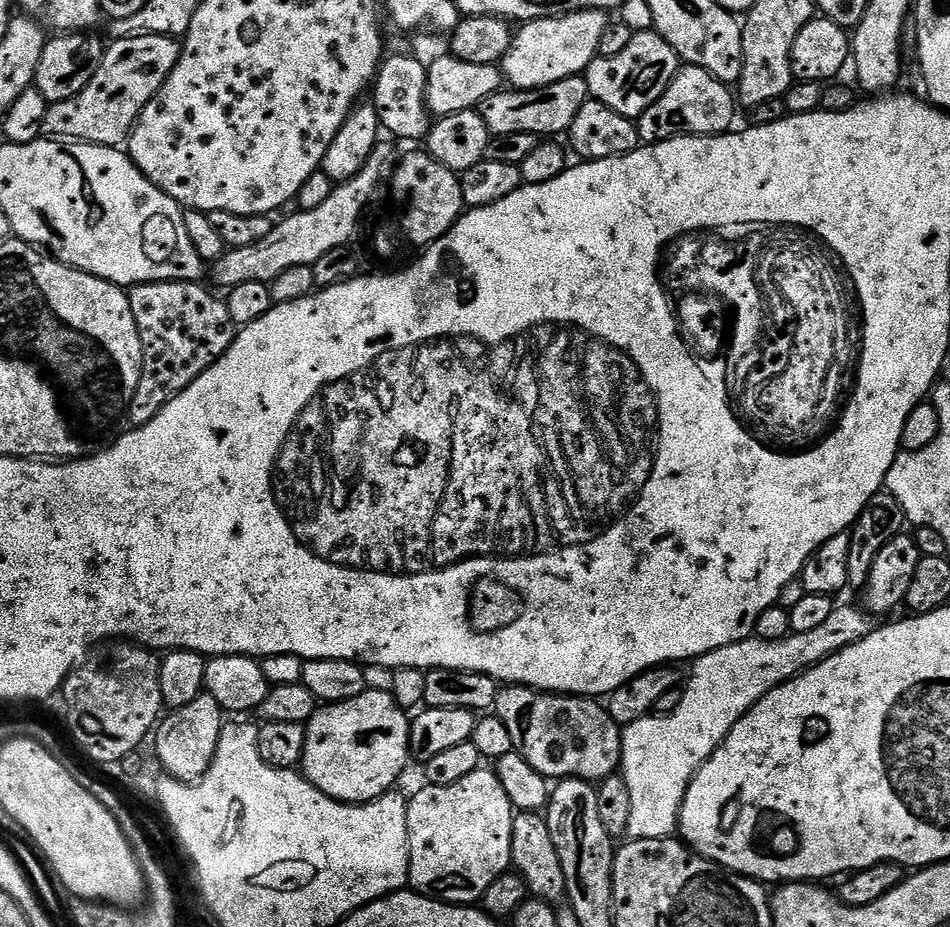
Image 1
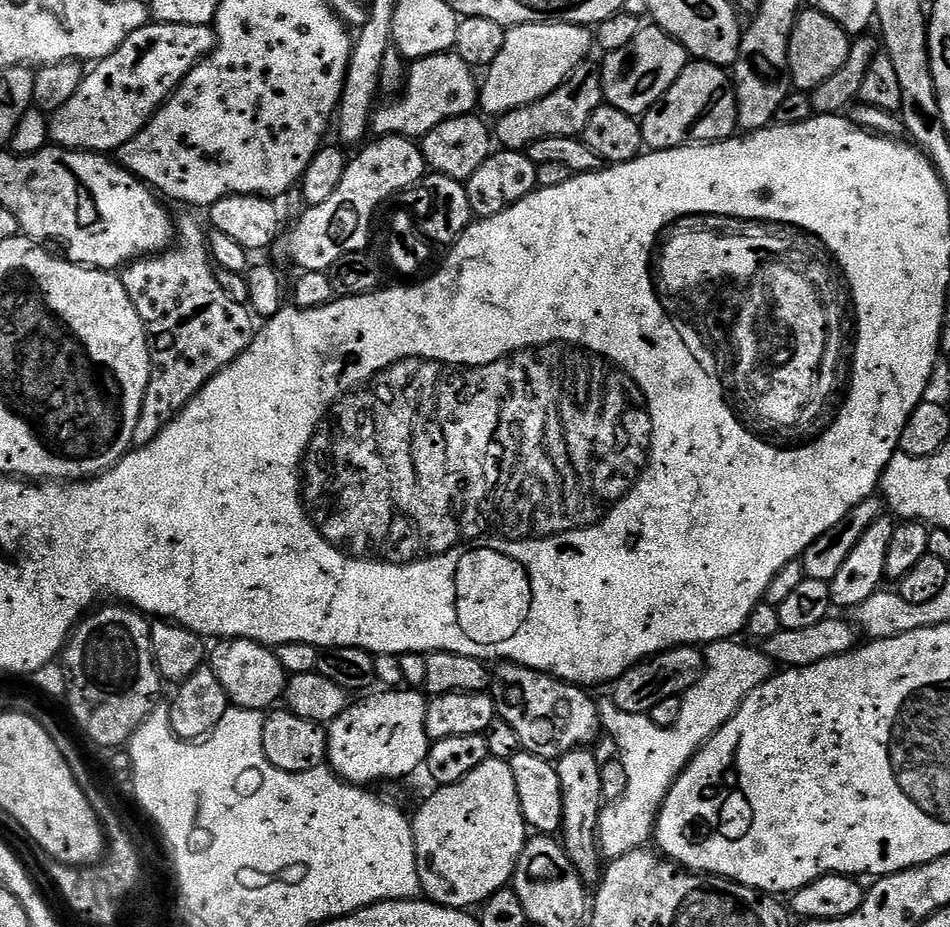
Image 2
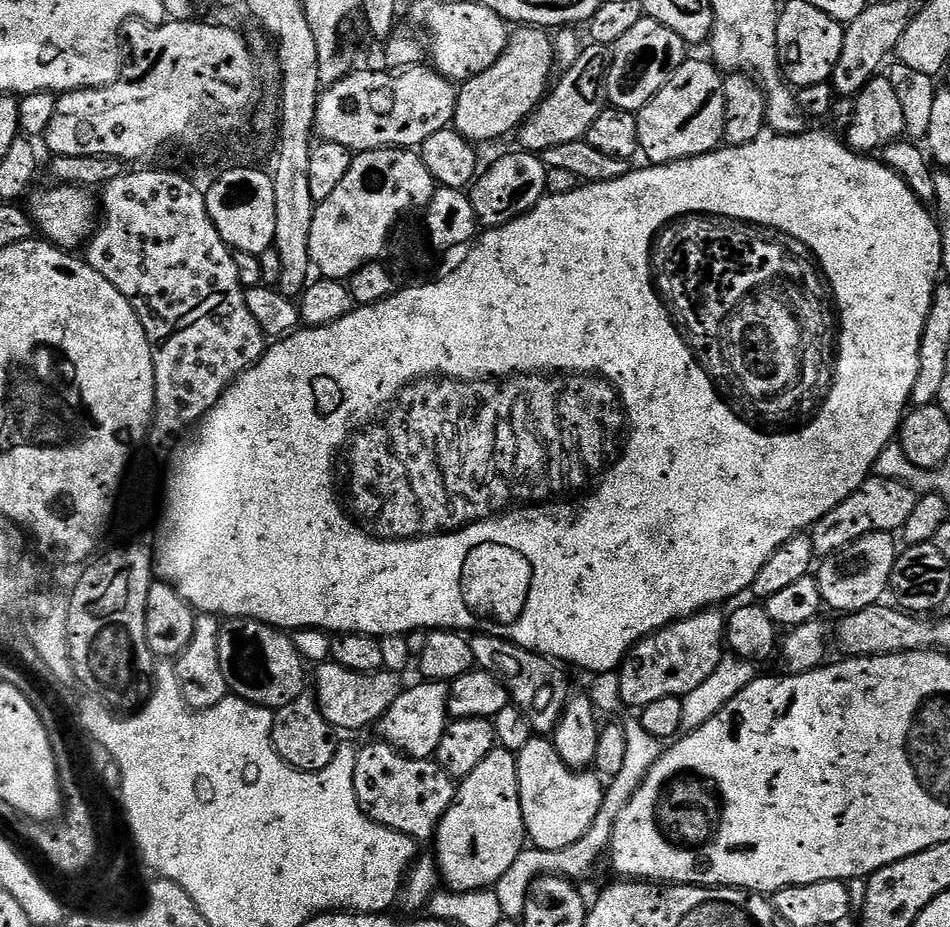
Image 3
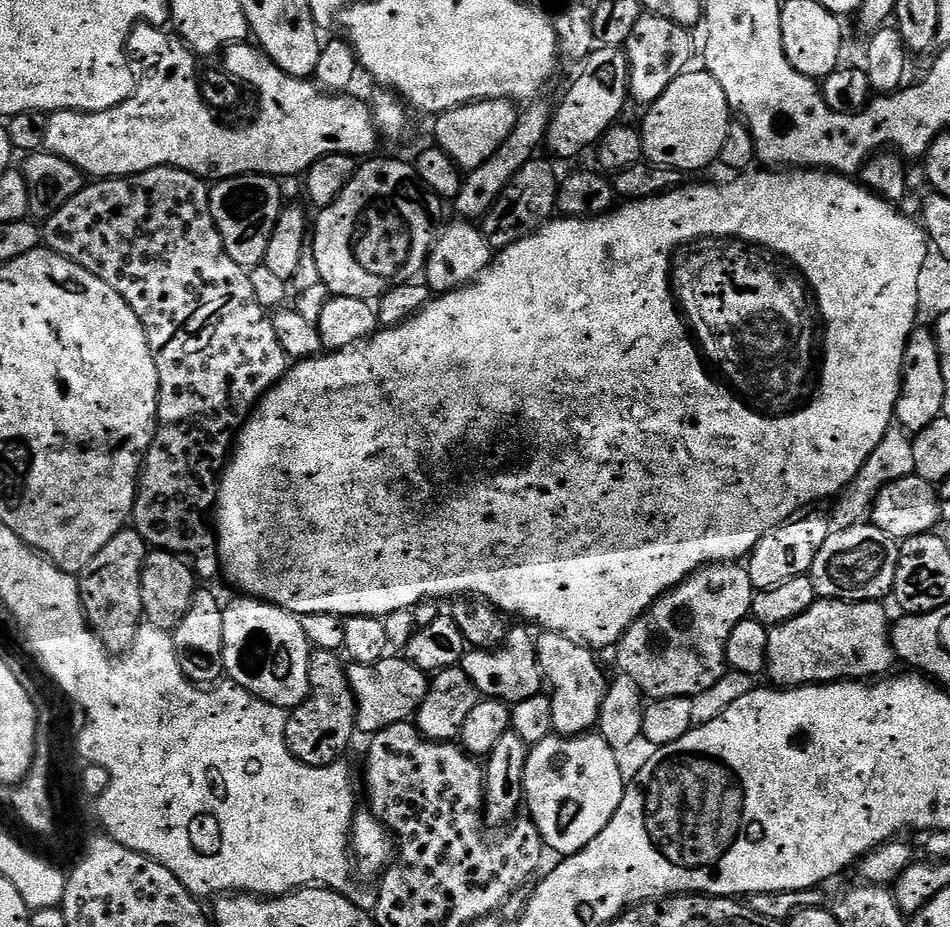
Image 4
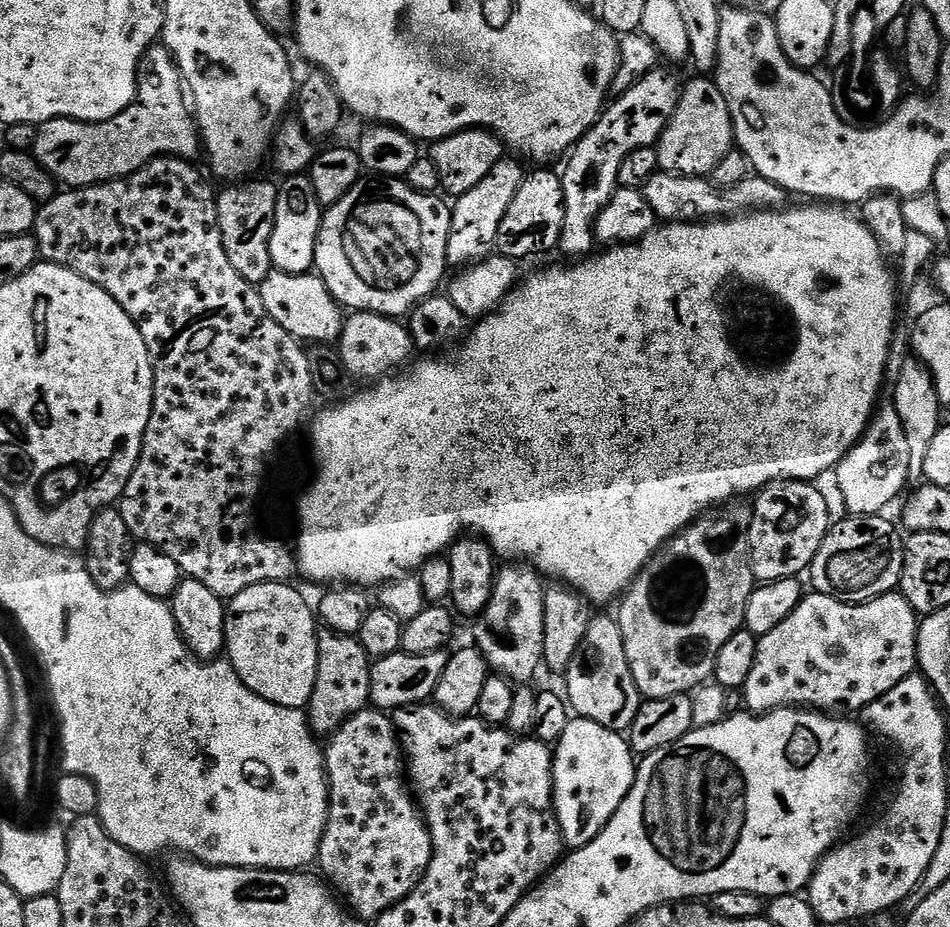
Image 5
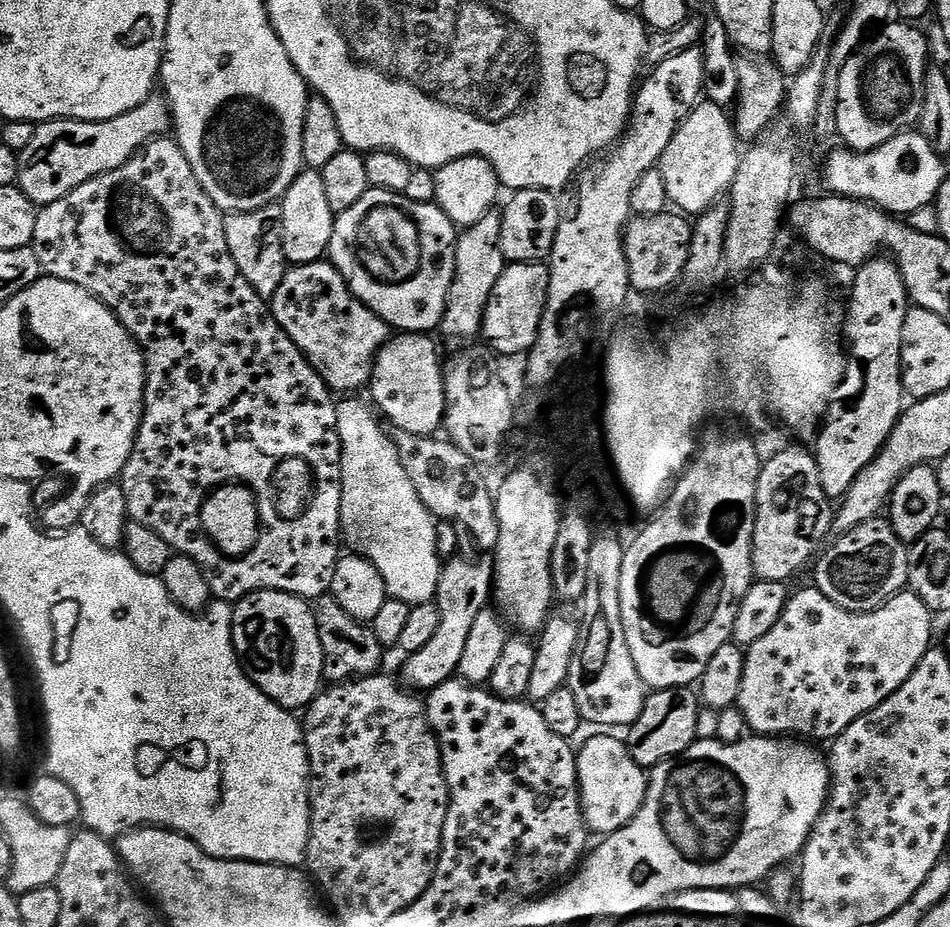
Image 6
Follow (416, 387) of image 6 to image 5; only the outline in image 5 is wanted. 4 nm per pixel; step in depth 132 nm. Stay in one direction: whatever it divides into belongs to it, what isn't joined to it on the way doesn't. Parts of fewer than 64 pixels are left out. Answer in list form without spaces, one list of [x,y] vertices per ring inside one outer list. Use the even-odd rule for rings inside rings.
[[[352,312],[345,319],[344,329],[340,332],[338,351],[352,378],[364,380],[360,382],[375,382],[403,369],[413,359],[414,345],[412,335],[399,319],[373,312]]]

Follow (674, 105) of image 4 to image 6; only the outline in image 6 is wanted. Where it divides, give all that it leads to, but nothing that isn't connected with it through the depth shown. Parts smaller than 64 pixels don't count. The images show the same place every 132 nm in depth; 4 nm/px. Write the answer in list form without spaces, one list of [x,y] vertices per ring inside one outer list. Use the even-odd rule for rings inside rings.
[[[697,104],[681,122],[674,138],[670,138],[670,146],[666,146],[658,165],[662,178],[666,178],[671,207],[692,218],[705,212],[731,189],[741,155],[742,144],[737,137],[733,117],[716,104]]]

